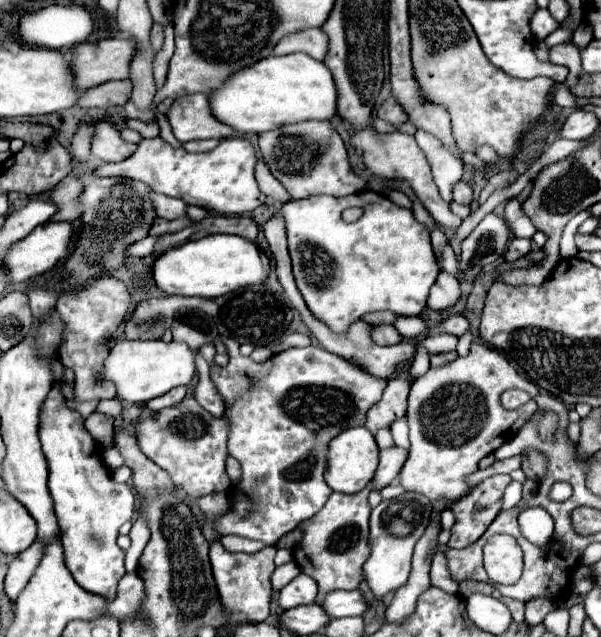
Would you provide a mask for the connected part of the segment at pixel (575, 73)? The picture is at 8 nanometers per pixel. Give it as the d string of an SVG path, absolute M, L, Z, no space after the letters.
M569 42L569 44L559 44L559 46L553 46L551 48L551 62L553 64L563 64L569 68L569 76L565 80L565 86L567 88L573 88L577 84L577 80L581 78L583 74L583 68L581 68L581 56L579 56L579 50Z

